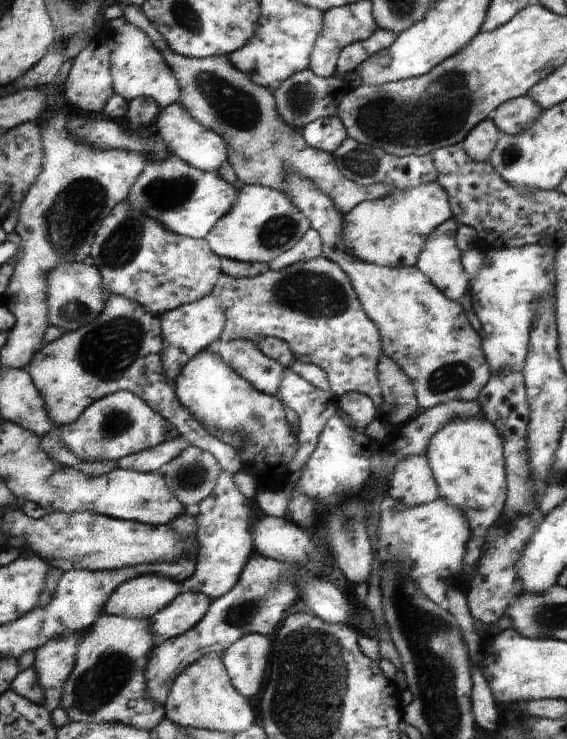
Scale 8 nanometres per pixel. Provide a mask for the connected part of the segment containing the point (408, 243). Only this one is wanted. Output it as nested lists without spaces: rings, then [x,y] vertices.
[[[437,182],[396,189],[380,200],[363,201],[344,215],[344,246],[352,256],[383,267],[412,267],[427,237],[453,217],[450,197]]]

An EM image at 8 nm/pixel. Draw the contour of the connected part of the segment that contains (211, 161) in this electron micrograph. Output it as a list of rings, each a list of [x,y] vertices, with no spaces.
[[[179,102],[160,109],[160,114],[158,114],[155,122],[156,135],[164,140],[164,144],[168,146],[172,155],[187,161],[194,168],[220,175],[220,168],[224,168],[224,164],[228,162],[228,150],[226,141],[219,133],[212,132],[212,129],[197,121],[192,113],[188,112],[188,109]]]

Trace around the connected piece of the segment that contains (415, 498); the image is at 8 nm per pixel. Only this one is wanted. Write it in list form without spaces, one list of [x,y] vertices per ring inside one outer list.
[[[406,456],[392,472],[386,495],[402,504],[418,506],[439,498],[438,482],[426,456]]]

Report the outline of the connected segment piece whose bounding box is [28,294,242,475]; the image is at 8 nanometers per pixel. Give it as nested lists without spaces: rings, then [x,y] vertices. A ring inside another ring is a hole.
[[[111,294],[107,297],[107,306],[100,312],[100,316],[96,316],[96,320],[82,328],[67,331],[60,338],[42,345],[36,351],[34,360],[28,366],[28,371],[35,380],[36,388],[39,389],[46,401],[47,411],[55,426],[75,423],[80,415],[87,410],[87,407],[97,400],[103,399],[106,395],[118,391],[130,391],[141,397],[152,409],[160,413],[160,416],[171,422],[178,434],[184,437],[190,445],[211,452],[226,472],[233,475],[241,471],[242,461],[239,452],[226,442],[218,440],[216,436],[212,436],[212,433],[208,432],[205,426],[190,414],[189,410],[179,401],[178,394],[175,392],[176,386],[168,380],[168,376],[164,372],[163,352],[164,336],[159,315],[152,313],[135,300]]]

